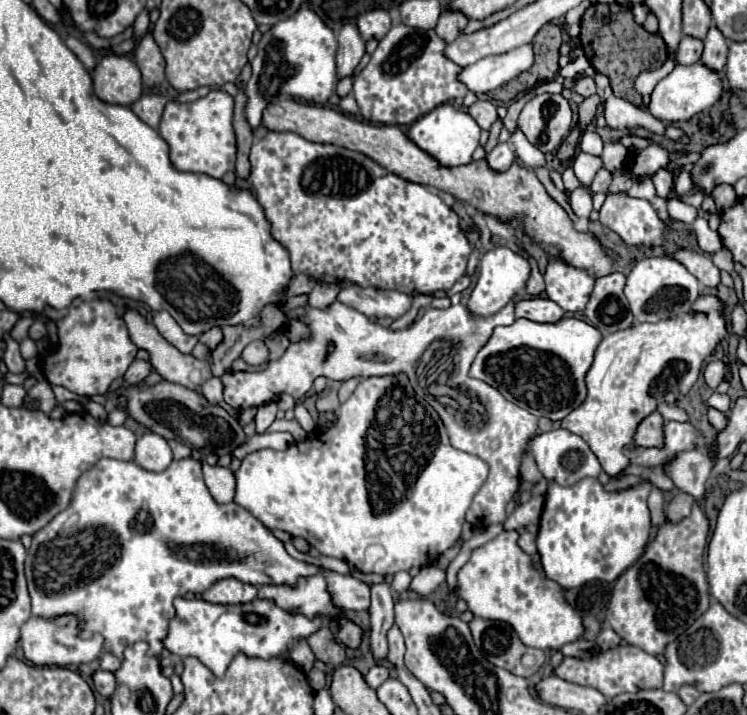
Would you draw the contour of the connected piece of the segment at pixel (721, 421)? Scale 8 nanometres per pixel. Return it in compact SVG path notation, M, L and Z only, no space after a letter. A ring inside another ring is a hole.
M706 406L706 412L708 412L710 424L712 424L716 430L724 430L724 428L726 428L726 416L724 416L722 412L718 412L718 410L710 408L710 406Z

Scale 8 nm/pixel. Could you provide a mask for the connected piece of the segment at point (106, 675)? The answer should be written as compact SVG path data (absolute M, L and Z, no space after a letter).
M98 670L98 672L94 674L94 684L96 684L96 690L98 690L102 696L110 698L110 696L114 694L114 690L116 690L116 676L114 676L112 672Z

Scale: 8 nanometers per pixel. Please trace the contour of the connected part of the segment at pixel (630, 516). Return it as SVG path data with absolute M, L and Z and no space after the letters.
M582 478L572 486L560 486L556 482L548 484L546 502L540 516L540 528L536 536L536 546L540 554L540 564L544 574L558 582L562 588L576 588L592 580L614 582L626 568L630 568L646 548L650 536L650 512L646 510L646 494L652 490L652 482L648 478L640 480L626 490L606 492L598 478Z

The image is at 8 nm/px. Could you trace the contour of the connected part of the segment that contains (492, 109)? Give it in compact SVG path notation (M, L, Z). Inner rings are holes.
M478 100L476 104L472 104L468 108L470 116L478 122L478 126L482 130L490 130L490 126L498 120L498 112L496 112L496 106L490 102L490 100Z

